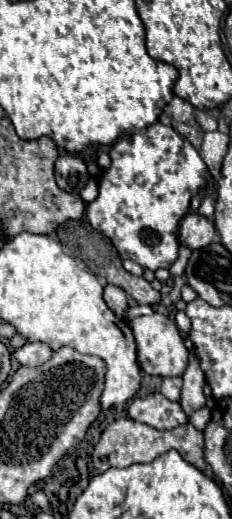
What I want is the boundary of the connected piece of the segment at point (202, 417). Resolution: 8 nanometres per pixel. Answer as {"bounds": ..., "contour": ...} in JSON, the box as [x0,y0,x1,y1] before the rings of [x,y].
{"bounds":[190,408,210,430],"contour":[[[200,408],[200,410],[196,410],[192,416],[190,416],[190,422],[196,426],[196,428],[200,428],[200,430],[204,430],[204,426],[206,426],[206,422],[210,420],[210,408]]]}

